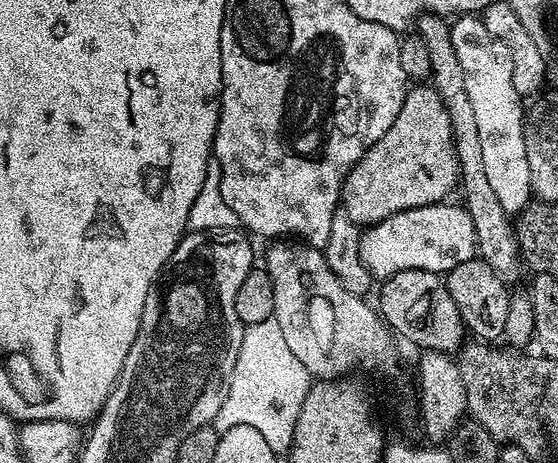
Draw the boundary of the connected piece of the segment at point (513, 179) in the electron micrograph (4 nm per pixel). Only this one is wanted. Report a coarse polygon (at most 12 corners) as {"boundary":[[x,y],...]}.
{"boundary":[[457,16],[454,55],[502,211],[534,194],[506,43]]}

